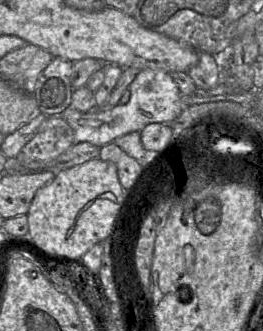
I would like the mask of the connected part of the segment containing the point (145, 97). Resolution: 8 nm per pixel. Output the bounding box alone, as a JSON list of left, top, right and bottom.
[62,69,182,147]

